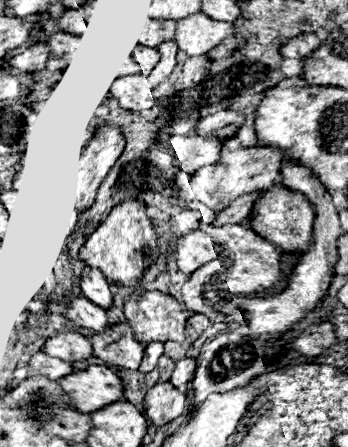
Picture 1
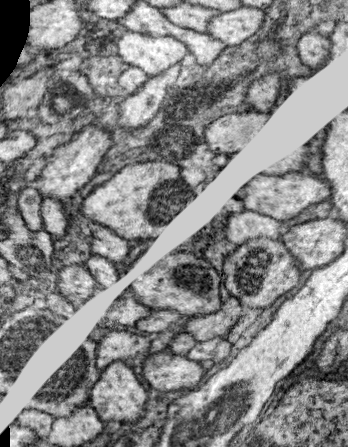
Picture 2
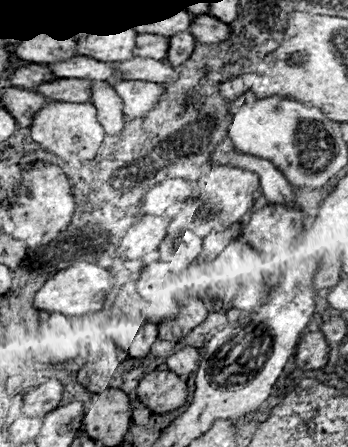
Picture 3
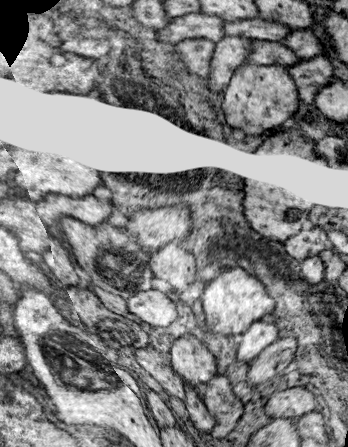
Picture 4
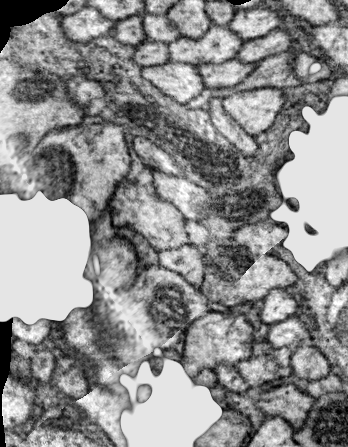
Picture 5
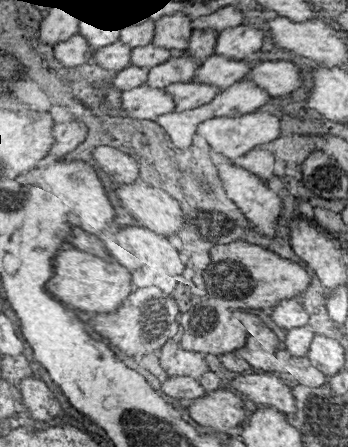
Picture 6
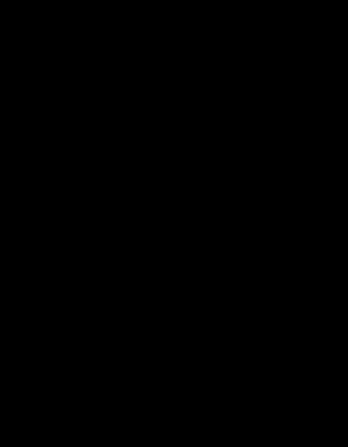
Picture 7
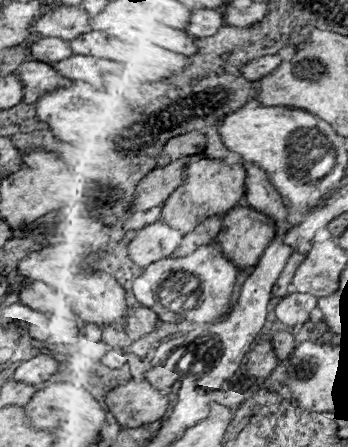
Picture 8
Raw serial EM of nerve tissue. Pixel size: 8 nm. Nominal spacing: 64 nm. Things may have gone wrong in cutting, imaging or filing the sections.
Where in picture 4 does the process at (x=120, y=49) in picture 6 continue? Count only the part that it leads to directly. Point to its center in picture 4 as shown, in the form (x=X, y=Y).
(x=149, y=10)

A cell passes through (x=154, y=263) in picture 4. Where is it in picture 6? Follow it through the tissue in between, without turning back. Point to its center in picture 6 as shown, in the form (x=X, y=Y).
(x=158, y=211)

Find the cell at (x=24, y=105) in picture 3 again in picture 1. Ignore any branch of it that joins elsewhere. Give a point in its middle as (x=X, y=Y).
(x=68, y=50)

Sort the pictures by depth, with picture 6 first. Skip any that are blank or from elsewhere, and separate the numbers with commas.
6, 2, 5, 1, 8, 3, 4

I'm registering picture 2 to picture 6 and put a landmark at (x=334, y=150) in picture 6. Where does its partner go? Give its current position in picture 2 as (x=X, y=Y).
(x=60, y=73)

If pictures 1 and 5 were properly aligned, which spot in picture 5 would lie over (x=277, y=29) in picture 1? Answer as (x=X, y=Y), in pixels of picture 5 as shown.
(x=109, y=68)

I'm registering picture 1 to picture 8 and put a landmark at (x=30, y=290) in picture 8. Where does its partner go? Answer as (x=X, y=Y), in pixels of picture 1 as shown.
(x=86, y=279)

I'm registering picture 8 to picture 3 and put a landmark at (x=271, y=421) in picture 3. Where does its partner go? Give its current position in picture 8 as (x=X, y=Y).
(x=249, y=428)

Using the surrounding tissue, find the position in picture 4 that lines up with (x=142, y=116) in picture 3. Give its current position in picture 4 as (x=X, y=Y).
(x=185, y=77)

